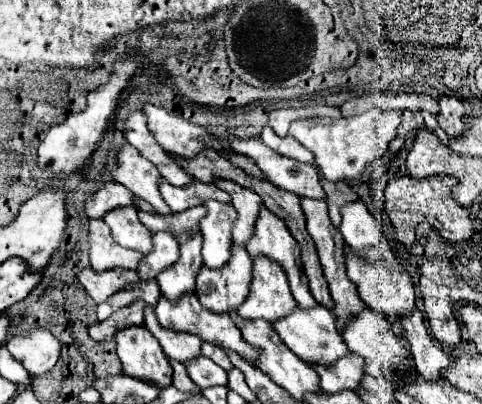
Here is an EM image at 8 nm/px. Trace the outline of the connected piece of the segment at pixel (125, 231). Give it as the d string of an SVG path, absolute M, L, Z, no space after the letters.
M120 206L104 214L104 222L110 226L114 240L130 250L148 254L152 250L152 232L138 220L134 206Z

